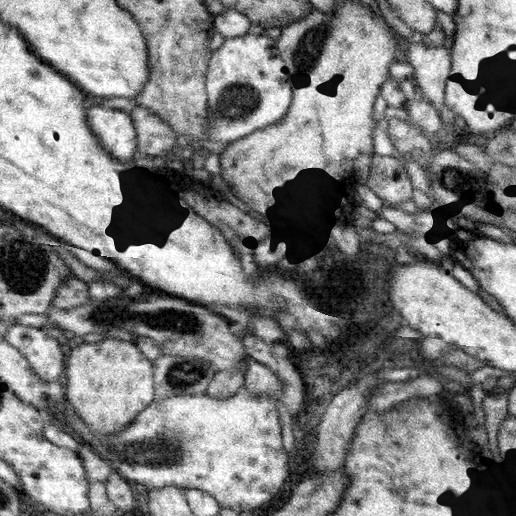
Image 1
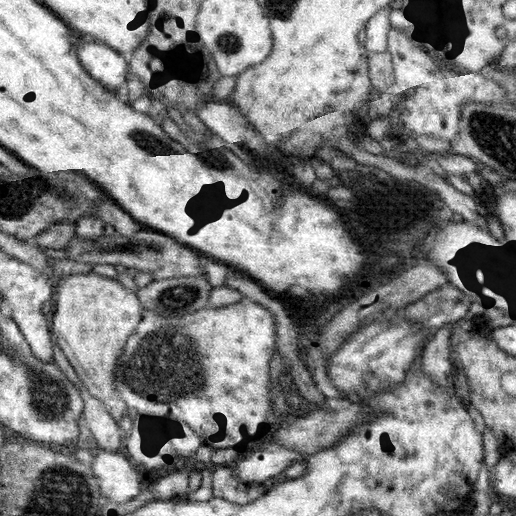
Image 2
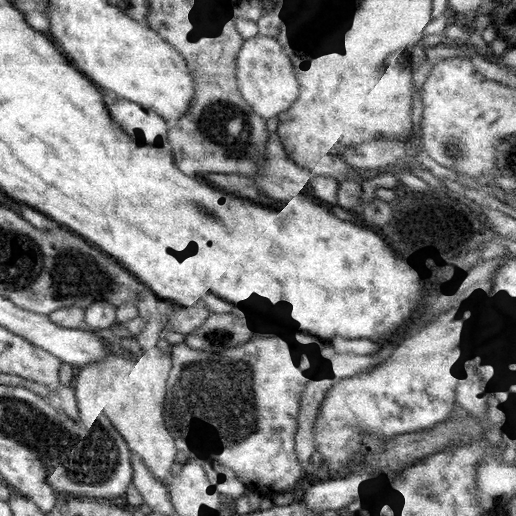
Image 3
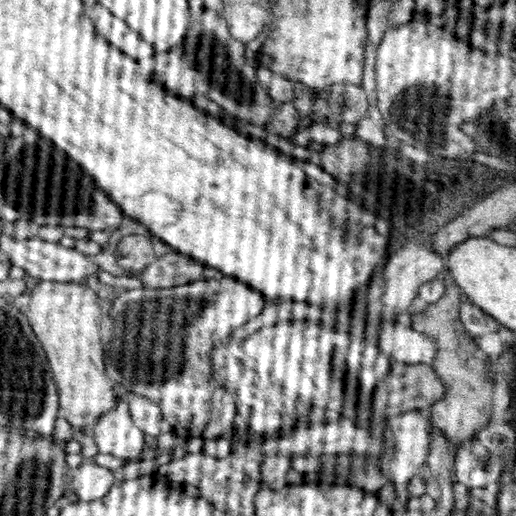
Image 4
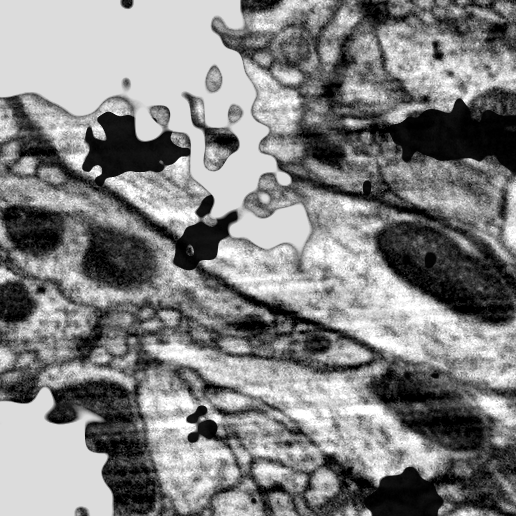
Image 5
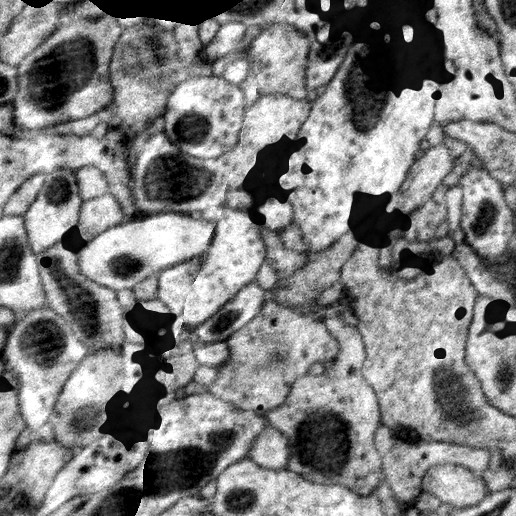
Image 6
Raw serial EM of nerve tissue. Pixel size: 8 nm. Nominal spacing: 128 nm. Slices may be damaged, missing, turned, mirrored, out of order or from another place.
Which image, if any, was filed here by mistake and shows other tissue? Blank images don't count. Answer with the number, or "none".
6

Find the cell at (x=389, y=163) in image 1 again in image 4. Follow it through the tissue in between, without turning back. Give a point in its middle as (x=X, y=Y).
(x=428, y=86)

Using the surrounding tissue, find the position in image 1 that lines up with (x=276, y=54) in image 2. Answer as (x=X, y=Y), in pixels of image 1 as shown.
(x=294, y=110)

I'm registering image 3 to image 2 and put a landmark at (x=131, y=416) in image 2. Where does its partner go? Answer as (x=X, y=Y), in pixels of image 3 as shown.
(x=172, y=464)

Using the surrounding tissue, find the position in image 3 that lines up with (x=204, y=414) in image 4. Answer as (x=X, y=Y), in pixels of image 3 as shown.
(x=280, y=469)

